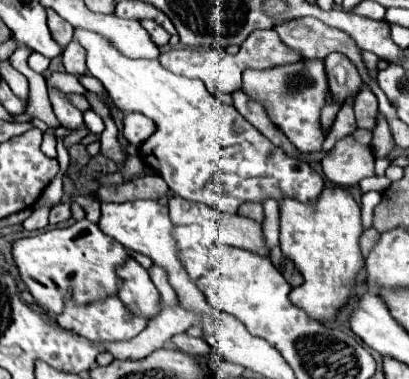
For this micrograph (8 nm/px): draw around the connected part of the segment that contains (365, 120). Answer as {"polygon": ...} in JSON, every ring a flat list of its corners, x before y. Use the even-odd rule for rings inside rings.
{"polygon":[[363,87,363,91,355,97,355,119,357,119,357,127,373,131,377,125,377,97,373,95,373,91,369,87]]}

